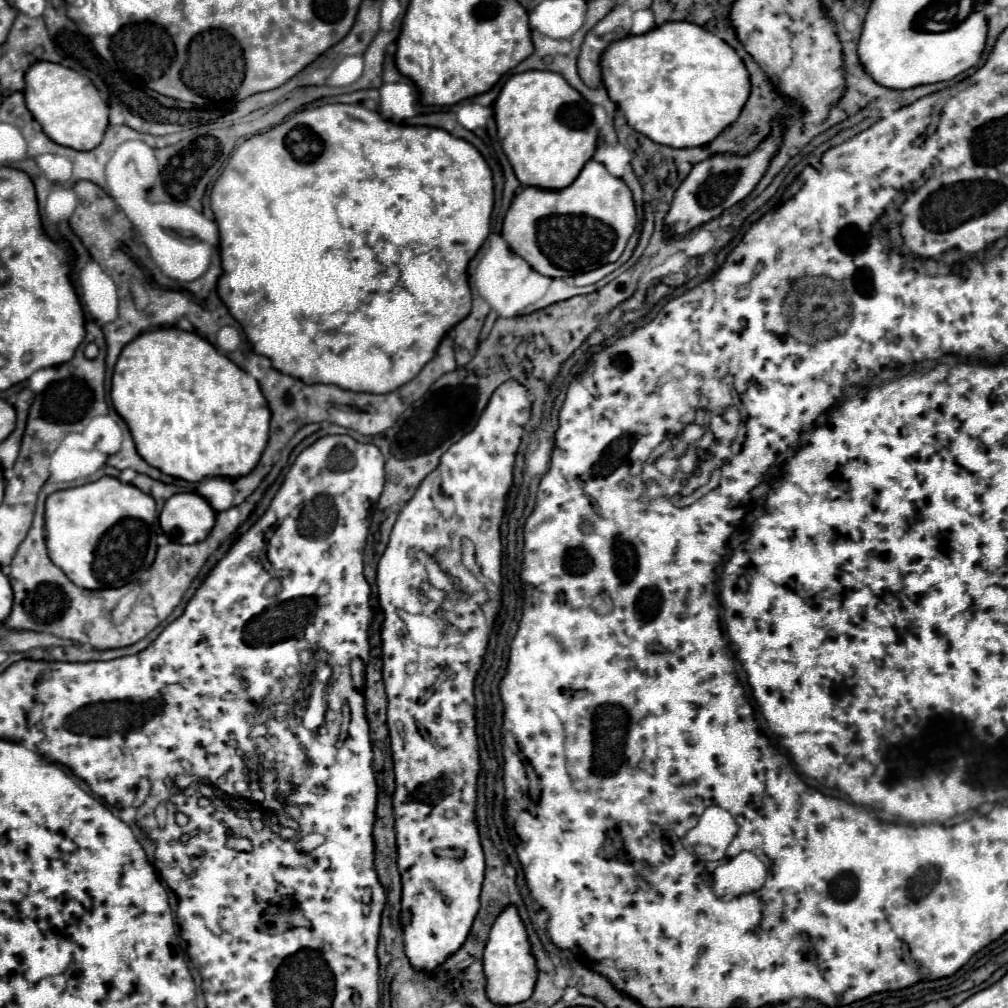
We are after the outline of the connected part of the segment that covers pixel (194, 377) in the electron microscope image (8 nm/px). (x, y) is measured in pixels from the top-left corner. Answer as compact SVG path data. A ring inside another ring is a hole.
M176 326L142 332L124 346L114 366L110 400L128 424L138 454L160 472L188 482L200 482L208 476L244 476L258 464L268 442L270 410L258 382L220 354L208 340Z

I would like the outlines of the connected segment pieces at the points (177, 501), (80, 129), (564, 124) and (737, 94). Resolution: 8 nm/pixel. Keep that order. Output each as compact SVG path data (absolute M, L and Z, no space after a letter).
M174 494L160 512L164 534L178 544L196 544L204 540L216 522L214 508L198 494Z
M36 62L28 68L24 80L26 108L38 120L48 138L74 150L92 150L102 142L108 126L108 104L82 74L64 68L62 64Z
M528 70L522 74L512 74L506 84L502 86L496 102L494 102L494 118L498 126L498 138L502 144L504 154L508 156L516 178L522 186L538 186L546 190L562 190L570 186L584 164L592 158L596 150L598 130L590 124L590 102L584 100L582 108L582 94L576 92L572 86L566 84L566 80L556 72L540 72L540 70Z
M666 22L646 34L612 42L602 54L600 68L604 88L624 112L628 126L672 148L712 142L738 118L750 94L748 72L740 56L724 40L690 22Z

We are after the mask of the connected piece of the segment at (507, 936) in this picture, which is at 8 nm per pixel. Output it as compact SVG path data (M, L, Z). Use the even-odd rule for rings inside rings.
M508 904L500 912L496 922L492 924L490 938L488 938L488 944L484 950L484 974L488 980L488 998L494 1004L512 1006L512 1004L528 1000L534 992L534 986L538 980L538 966L536 966L536 958L532 954L526 926L514 904Z

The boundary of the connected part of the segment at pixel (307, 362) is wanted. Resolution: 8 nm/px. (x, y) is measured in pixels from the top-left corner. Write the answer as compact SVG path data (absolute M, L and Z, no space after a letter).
M326 104L300 110L288 116L280 126L244 140L216 180L210 202L220 228L220 258L224 268L218 280L218 296L228 306L228 312L242 324L254 352L270 358L278 372L298 378L304 384L336 384L352 392L388 394L410 382L424 364L432 360L446 332L468 316L472 300L466 268L490 232L494 182L482 154L470 142L454 138L446 130L384 122L378 112L362 104Z

